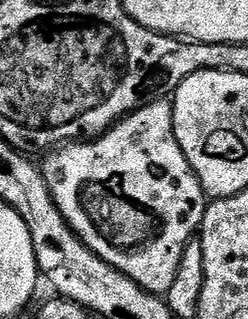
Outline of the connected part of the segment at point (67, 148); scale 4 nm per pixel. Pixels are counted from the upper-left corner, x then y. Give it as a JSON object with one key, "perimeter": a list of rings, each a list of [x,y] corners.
{"perimeter":[[[162,99],[141,104],[135,112],[129,112],[123,120],[113,124],[108,131],[102,133],[96,140],[65,144],[49,151],[43,157],[43,160],[42,171],[46,186],[58,206],[58,210],[62,210],[62,218],[66,218],[66,222],[78,234],[80,241],[90,250],[94,250],[94,254],[98,254],[98,258],[106,261],[111,268],[117,268],[122,274],[126,274],[131,280],[138,282],[138,286],[142,286],[148,292],[166,294],[170,290],[170,285],[174,283],[174,274],[178,270],[178,262],[182,262],[182,250],[186,250],[188,241],[193,239],[200,231],[200,224],[204,220],[206,207],[204,187],[201,186],[199,178],[194,174],[186,154],[182,154],[182,146],[178,146],[178,138],[174,136],[171,103],[167,99]]]}

